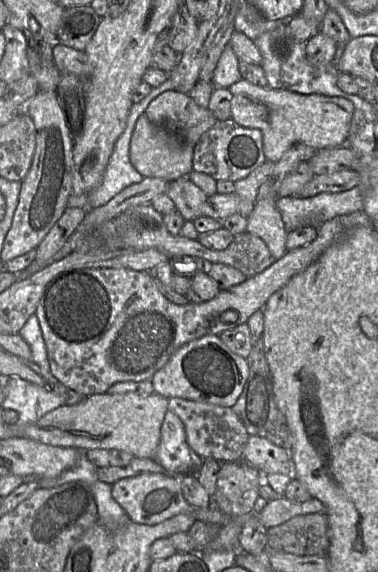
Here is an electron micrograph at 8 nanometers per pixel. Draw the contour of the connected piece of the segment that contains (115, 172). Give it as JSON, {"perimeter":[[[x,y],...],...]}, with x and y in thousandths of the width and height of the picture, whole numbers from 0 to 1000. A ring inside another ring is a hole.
{"perimeter":[[[447,131],[431,147],[402,154],[376,177],[349,182],[333,222],[304,248],[270,316],[230,339],[222,365],[272,360],[333,327],[378,315],[378,308],[347,287],[341,274],[349,233],[365,206],[384,196],[397,178],[444,157],[463,157]]]}

